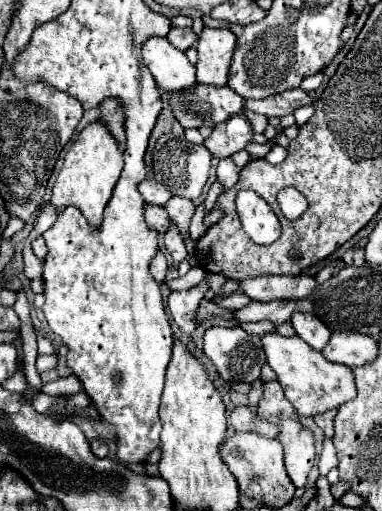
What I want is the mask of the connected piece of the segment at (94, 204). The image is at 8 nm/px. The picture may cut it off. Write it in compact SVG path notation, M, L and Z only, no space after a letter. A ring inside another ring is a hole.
M90 123L88 127L82 129L78 139L72 143L64 157L62 171L56 177L54 193L52 193L52 203L54 205L74 205L76 209L82 211L86 221L96 229L102 223L102 213L112 197L114 185L122 173L124 161L122 161L122 151L116 147L116 141L100 123Z

